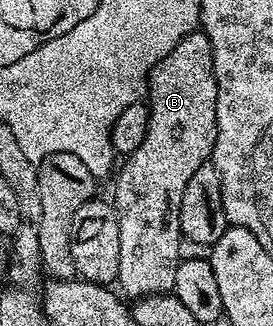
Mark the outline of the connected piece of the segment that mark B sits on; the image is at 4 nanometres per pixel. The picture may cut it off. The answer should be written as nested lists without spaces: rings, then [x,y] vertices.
[[[195,31],[182,37],[180,43],[176,43],[176,47],[172,47],[168,55],[164,55],[164,59],[154,64],[148,82],[148,106],[150,118],[147,135],[140,147],[121,162],[113,178],[115,181],[112,204],[118,212],[120,227],[120,271],[116,285],[130,299],[161,297],[173,290],[176,267],[180,260],[178,252],[184,239],[180,227],[180,199],[184,199],[184,187],[188,187],[188,179],[192,179],[194,172],[211,160],[214,152],[218,134],[216,75],[212,63],[212,43],[208,43],[206,33]]]

